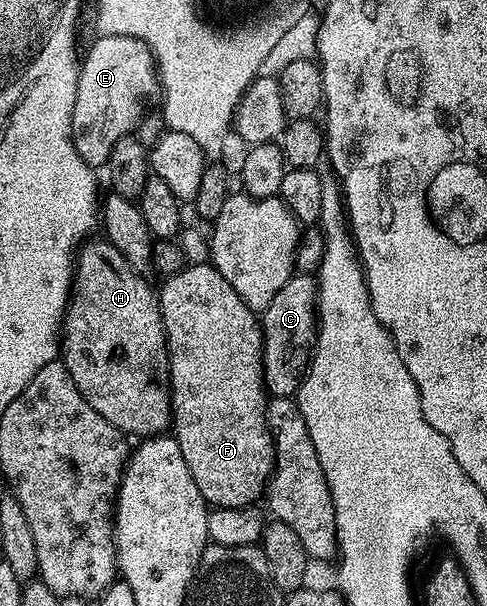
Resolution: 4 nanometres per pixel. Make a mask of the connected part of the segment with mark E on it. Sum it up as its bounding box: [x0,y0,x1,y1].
[73,35,159,169]

